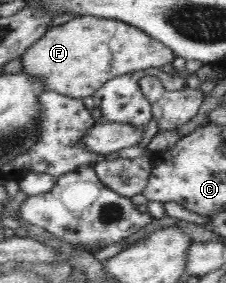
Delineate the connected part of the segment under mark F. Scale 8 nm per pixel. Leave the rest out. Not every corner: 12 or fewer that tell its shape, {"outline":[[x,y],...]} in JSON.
{"outline":[[115,19],[50,27],[21,57],[45,90],[92,96],[177,58]]}

